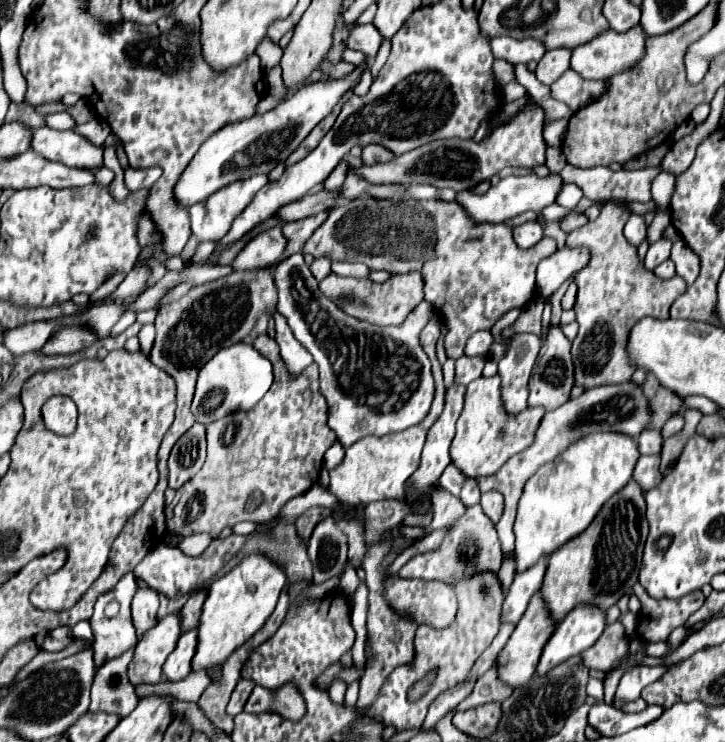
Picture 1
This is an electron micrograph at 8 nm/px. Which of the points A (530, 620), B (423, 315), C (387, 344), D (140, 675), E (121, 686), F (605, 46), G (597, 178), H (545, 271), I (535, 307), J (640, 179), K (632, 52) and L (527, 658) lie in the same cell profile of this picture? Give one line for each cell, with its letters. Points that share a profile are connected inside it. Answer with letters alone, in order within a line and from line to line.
A L
B C
D
E
F K
G J
H
I

